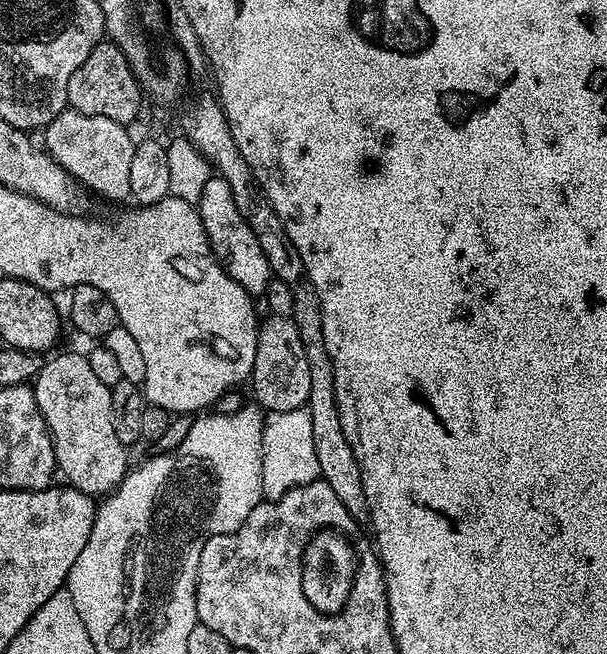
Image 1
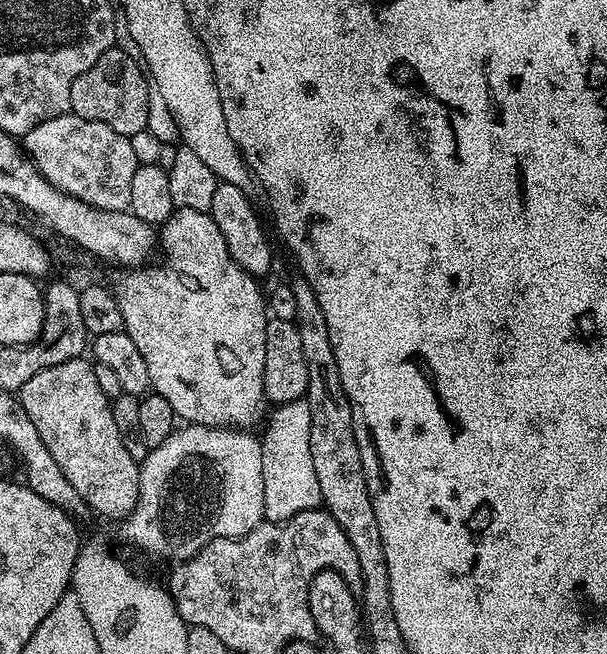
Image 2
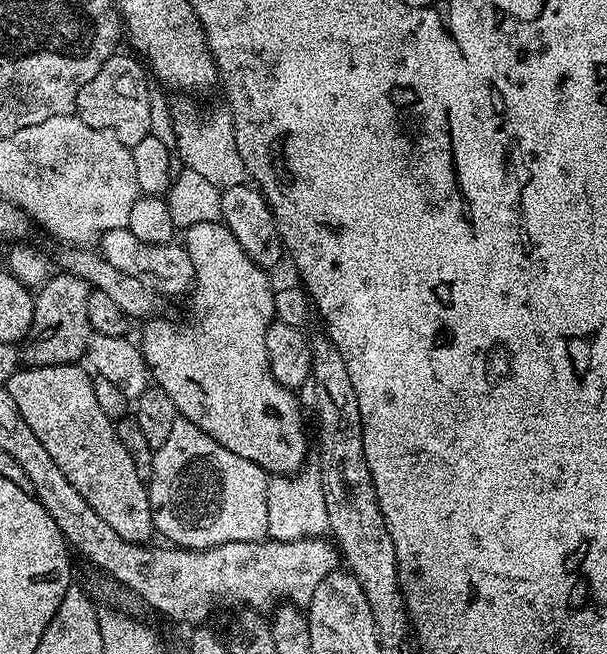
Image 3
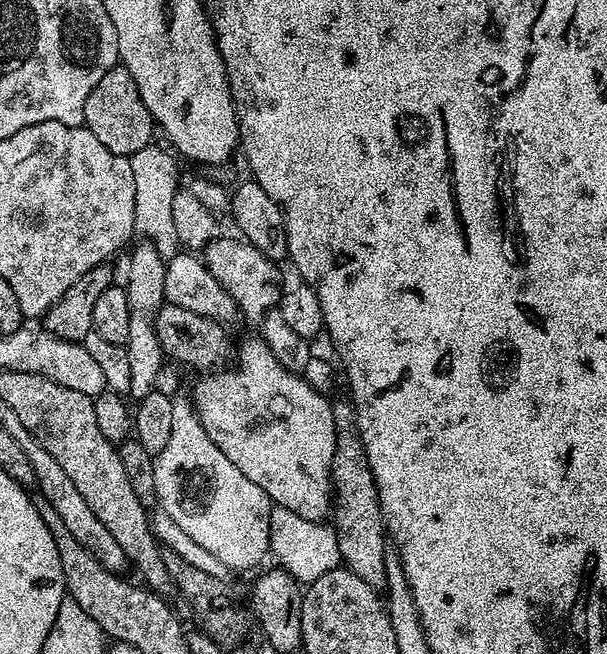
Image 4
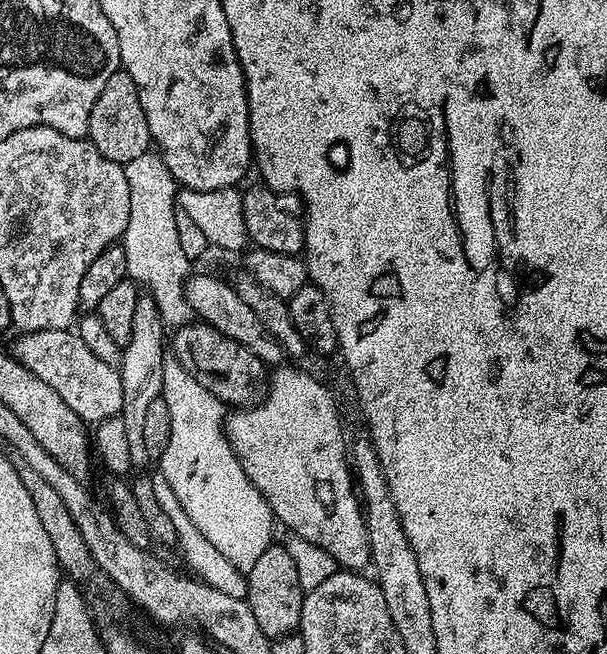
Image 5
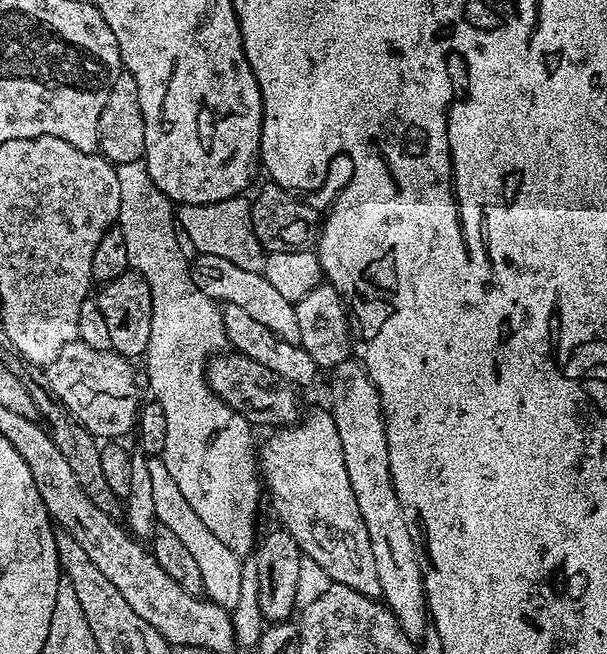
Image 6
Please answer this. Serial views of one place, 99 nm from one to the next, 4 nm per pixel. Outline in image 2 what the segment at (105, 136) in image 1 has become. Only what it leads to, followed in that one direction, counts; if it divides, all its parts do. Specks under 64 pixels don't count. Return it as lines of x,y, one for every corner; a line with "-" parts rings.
65,114
55,116
30,130
22,137
22,147
29,160
49,180
54,187
62,189
66,194
86,202
90,206
98,206
102,210
123,212
130,202
130,186
134,182
134,174
138,161
134,154
131,139
106,126
102,122
87,120
81,116

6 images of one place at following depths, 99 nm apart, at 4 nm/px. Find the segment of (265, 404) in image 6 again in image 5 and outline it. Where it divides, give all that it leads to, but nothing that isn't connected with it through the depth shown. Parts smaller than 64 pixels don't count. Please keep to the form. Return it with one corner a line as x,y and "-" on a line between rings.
203,322
181,324
170,336
170,352
179,364
194,378
194,382
206,386
214,398
233,409
251,408
260,404
268,394
269,369
246,346
226,338
214,326

